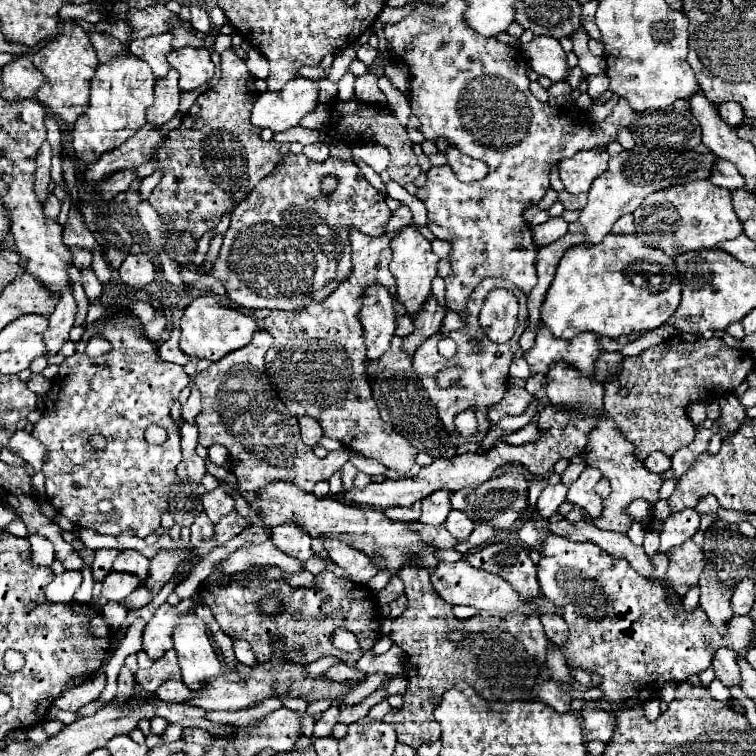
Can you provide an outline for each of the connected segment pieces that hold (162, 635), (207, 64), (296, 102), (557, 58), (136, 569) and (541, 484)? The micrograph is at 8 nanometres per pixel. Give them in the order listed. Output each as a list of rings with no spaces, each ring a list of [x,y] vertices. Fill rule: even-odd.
[[[189,598],[180,601],[176,606],[163,603],[155,611],[155,615],[145,625],[145,631],[143,631],[143,651],[149,655],[149,659],[157,661],[159,657],[163,657],[165,651],[173,647],[173,639],[171,639],[173,621],[177,621],[177,617],[194,612],[196,605],[196,600]]]
[[[183,47],[183,49],[171,51],[167,61],[173,69],[179,71],[181,91],[193,91],[213,77],[215,65],[211,63],[209,51],[205,47],[201,47],[201,49]]]
[[[295,77],[285,83],[279,93],[265,91],[257,97],[251,113],[255,127],[267,127],[273,133],[297,127],[319,103],[319,87],[315,81]]]
[[[547,35],[533,37],[531,43],[523,45],[523,53],[537,75],[549,77],[553,83],[565,79],[567,59],[561,43],[555,37]]]
[[[123,551],[117,555],[113,569],[119,573],[133,573],[143,581],[149,575],[149,559],[145,559],[139,551]]]
[[[534,478],[531,481],[531,484],[528,489],[528,501],[532,506],[536,505],[539,495],[546,487],[546,485],[547,483],[545,479]]]

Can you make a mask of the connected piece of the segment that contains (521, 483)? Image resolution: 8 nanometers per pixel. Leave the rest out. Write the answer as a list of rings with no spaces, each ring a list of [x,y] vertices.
[[[505,469],[505,471],[501,471],[501,475],[495,475],[489,481],[481,483],[471,495],[469,495],[469,489],[465,489],[465,493],[453,493],[449,497],[449,501],[451,501],[453,509],[465,511],[469,515],[469,519],[475,523],[489,523],[495,529],[509,529],[525,513],[527,479],[517,469]]]

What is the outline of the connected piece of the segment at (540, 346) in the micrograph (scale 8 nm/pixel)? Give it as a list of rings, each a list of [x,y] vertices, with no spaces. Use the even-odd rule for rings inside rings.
[[[541,327],[537,333],[537,343],[523,357],[529,363],[531,373],[547,373],[551,361],[565,361],[591,377],[595,373],[595,361],[599,357],[597,335],[579,333],[573,339],[557,339],[549,331],[549,327]]]

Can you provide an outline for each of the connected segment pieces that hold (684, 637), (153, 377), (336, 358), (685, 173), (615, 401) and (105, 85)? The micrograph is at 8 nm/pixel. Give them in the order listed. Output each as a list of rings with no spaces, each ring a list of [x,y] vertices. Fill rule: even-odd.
[[[645,533],[645,551],[653,561],[661,581],[645,581],[645,577],[633,571],[625,559],[609,557],[593,543],[573,543],[559,535],[547,535],[545,541],[539,545],[541,559],[537,563],[537,579],[541,591],[545,597],[549,597],[549,601],[557,603],[557,609],[561,609],[561,617],[569,625],[569,641],[561,647],[569,661],[569,669],[585,669],[599,673],[599,689],[605,693],[605,699],[621,707],[631,707],[631,703],[645,703],[653,697],[653,693],[661,691],[665,681],[685,681],[689,675],[701,673],[711,665],[711,657],[717,647],[741,647],[743,651],[743,647],[751,649],[755,645],[755,623],[751,617],[733,617],[729,621],[729,635],[721,637],[717,629],[713,629],[701,607],[687,613],[677,595],[673,595],[673,599],[669,601],[665,599],[669,559],[667,555],[657,553],[657,541],[659,533]]]
[[[113,317],[111,319],[105,319],[103,323],[93,323],[85,329],[83,333],[83,339],[77,343],[77,351],[75,355],[67,357],[61,365],[59,365],[59,373],[53,377],[51,381],[51,391],[45,399],[45,409],[43,409],[43,417],[33,425],[33,431],[31,435],[35,439],[39,439],[45,447],[47,447],[47,457],[45,457],[45,463],[43,463],[43,473],[45,473],[45,487],[47,487],[47,499],[49,503],[53,505],[58,513],[61,513],[69,520],[79,524],[81,529],[91,529],[95,533],[101,533],[101,535],[121,535],[123,531],[131,531],[135,537],[147,537],[151,533],[155,533],[155,529],[161,527],[161,515],[167,511],[167,495],[169,495],[169,487],[171,483],[175,481],[175,469],[177,465],[181,463],[181,447],[179,447],[179,441],[181,441],[181,433],[179,433],[179,427],[171,421],[169,417],[169,411],[171,411],[171,405],[173,401],[179,397],[181,389],[189,385],[189,375],[183,371],[183,367],[179,365],[173,365],[173,363],[157,363],[157,351],[153,347],[155,343],[145,339],[143,337],[143,327],[139,325],[137,317]],[[101,331],[105,333],[105,339],[111,343],[111,349],[109,353],[101,355],[101,357],[87,357],[85,355],[85,345],[91,337],[95,335],[101,335]],[[151,423],[159,423],[163,429],[167,429],[167,441],[163,445],[149,445],[143,437],[143,431],[151,425]],[[91,435],[103,435],[107,439],[107,447],[101,449],[101,451],[93,451],[93,447],[89,445],[89,437]]]
[[[359,229],[349,231],[349,241],[353,247],[353,273],[347,281],[343,281],[325,301],[311,303],[305,307],[303,313],[291,313],[291,311],[271,311],[271,315],[263,321],[265,331],[273,335],[273,345],[265,355],[265,373],[269,377],[271,387],[275,389],[277,397],[285,403],[289,413],[293,417],[309,415],[317,419],[323,427],[323,435],[333,437],[345,445],[345,449],[355,451],[363,457],[377,459],[389,469],[395,469],[399,473],[407,473],[415,465],[417,449],[405,441],[405,437],[399,437],[385,421],[379,419],[377,403],[373,401],[369,381],[365,377],[365,341],[361,333],[361,323],[357,321],[357,309],[361,309],[363,291],[371,283],[381,283],[393,293],[393,275],[389,273],[389,261],[391,261],[391,249],[387,237],[369,237],[361,233]]]
[[[635,147],[633,151],[623,151],[621,155],[613,157],[609,161],[607,173],[601,173],[589,189],[589,201],[579,211],[579,219],[575,223],[569,223],[569,233],[585,233],[585,245],[597,245],[603,241],[605,235],[611,233],[613,223],[625,215],[633,213],[643,199],[649,193],[655,193],[659,189],[687,183],[695,179],[707,179],[709,169],[717,157],[713,153],[701,155],[695,151],[661,151],[661,149],[647,149],[647,147]]]
[[[675,333],[667,341],[645,349],[641,355],[625,357],[619,365],[617,379],[605,381],[605,395],[603,395],[603,413],[615,421],[615,427],[623,433],[623,437],[635,447],[635,457],[645,459],[653,451],[663,451],[665,455],[673,457],[675,451],[689,445],[695,437],[695,427],[691,425],[685,409],[693,401],[711,401],[721,395],[729,395],[741,385],[751,369],[755,369],[755,359],[751,351],[745,349],[731,349],[725,345],[723,339],[711,337],[705,339],[703,335],[693,333]]]
[[[131,53],[127,57],[113,57],[109,63],[101,63],[91,79],[89,109],[75,121],[75,155],[85,163],[95,163],[103,153],[117,149],[121,143],[133,137],[147,123],[145,111],[153,103],[153,85],[155,77],[149,65]]]

